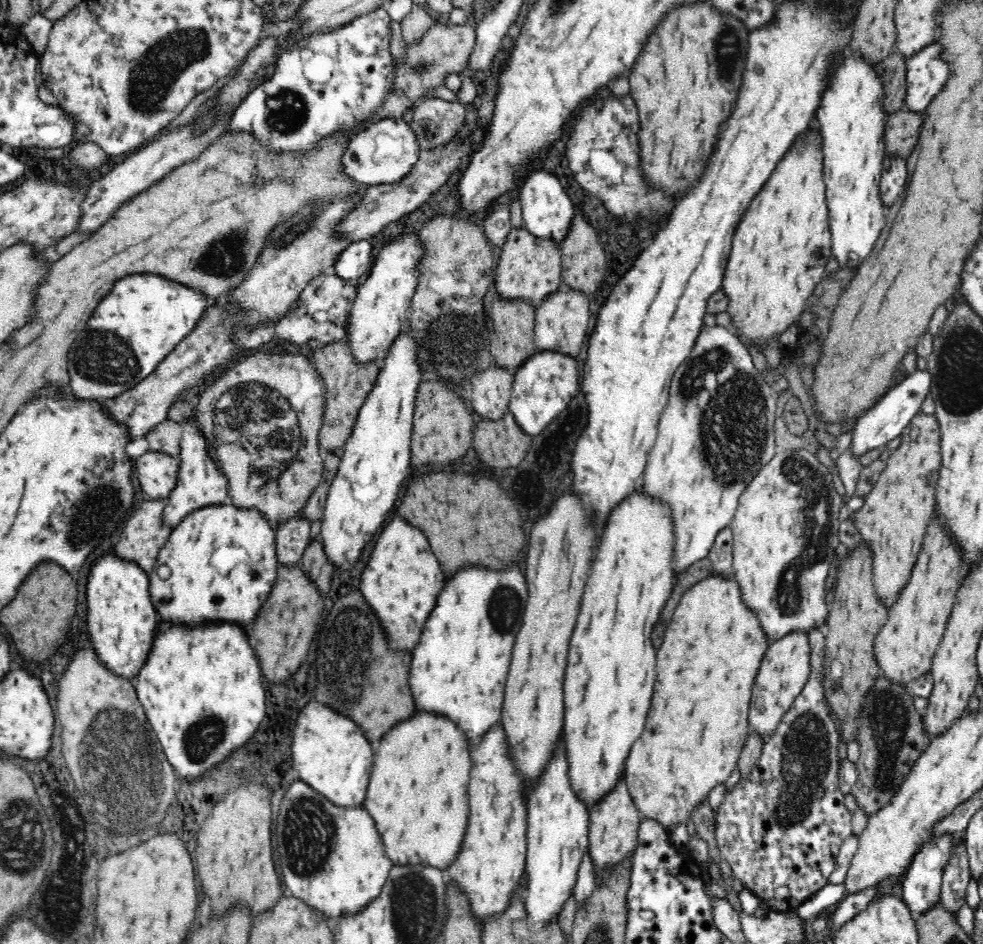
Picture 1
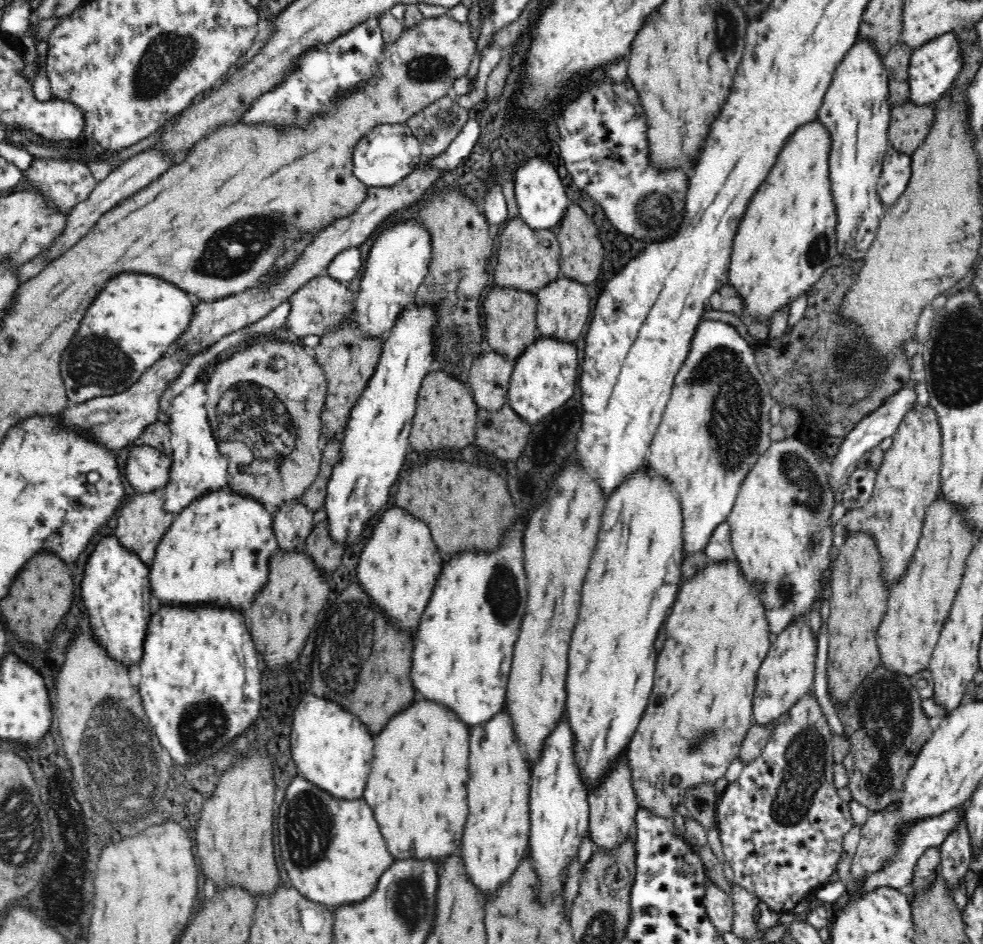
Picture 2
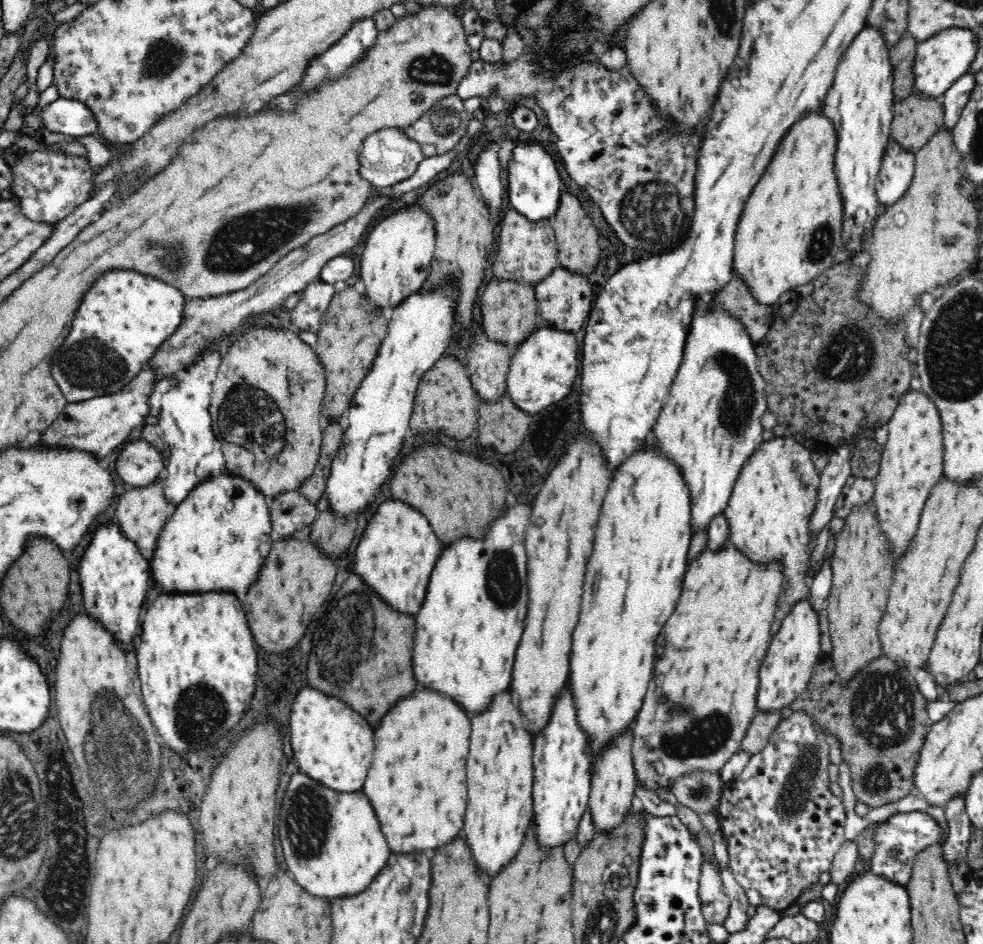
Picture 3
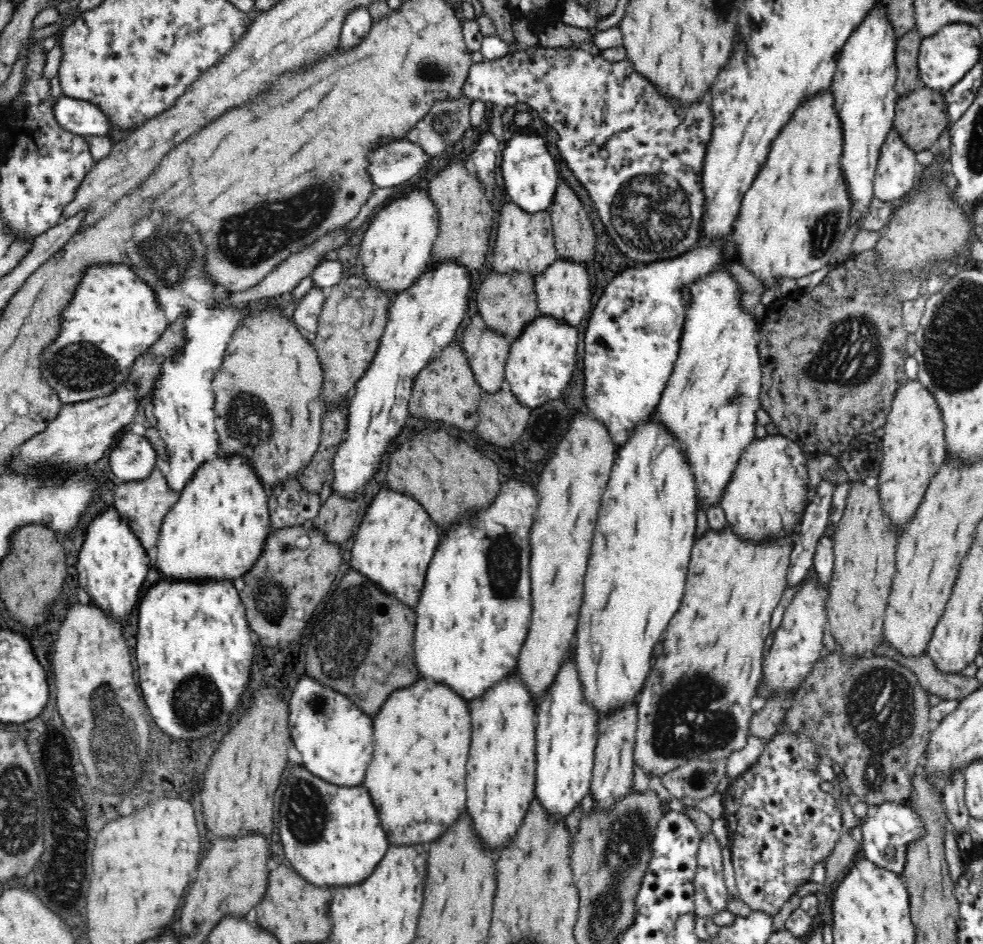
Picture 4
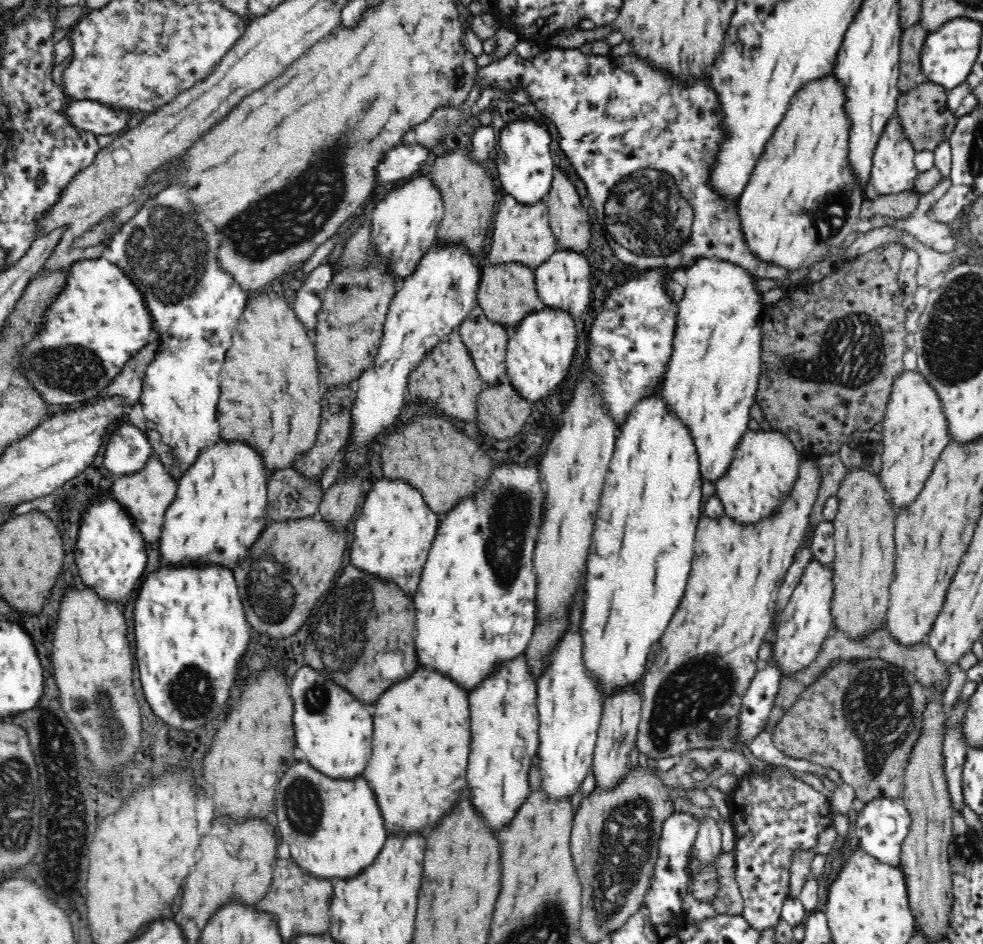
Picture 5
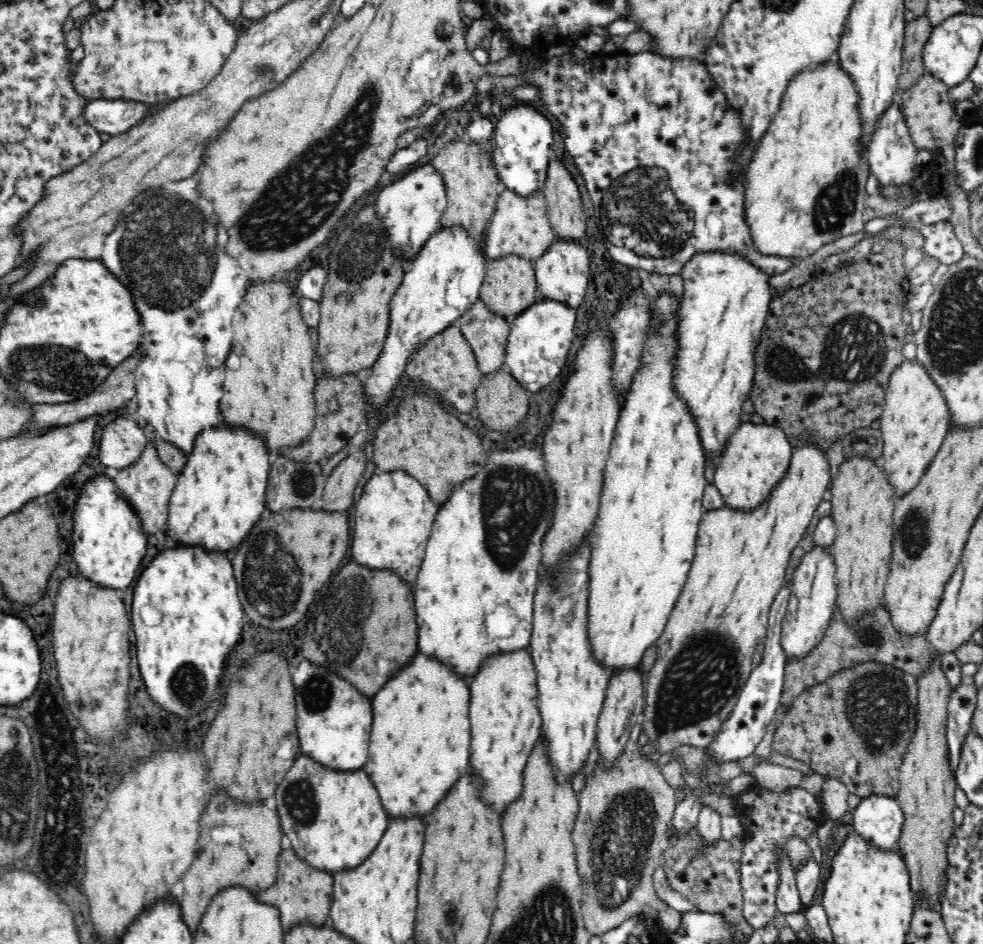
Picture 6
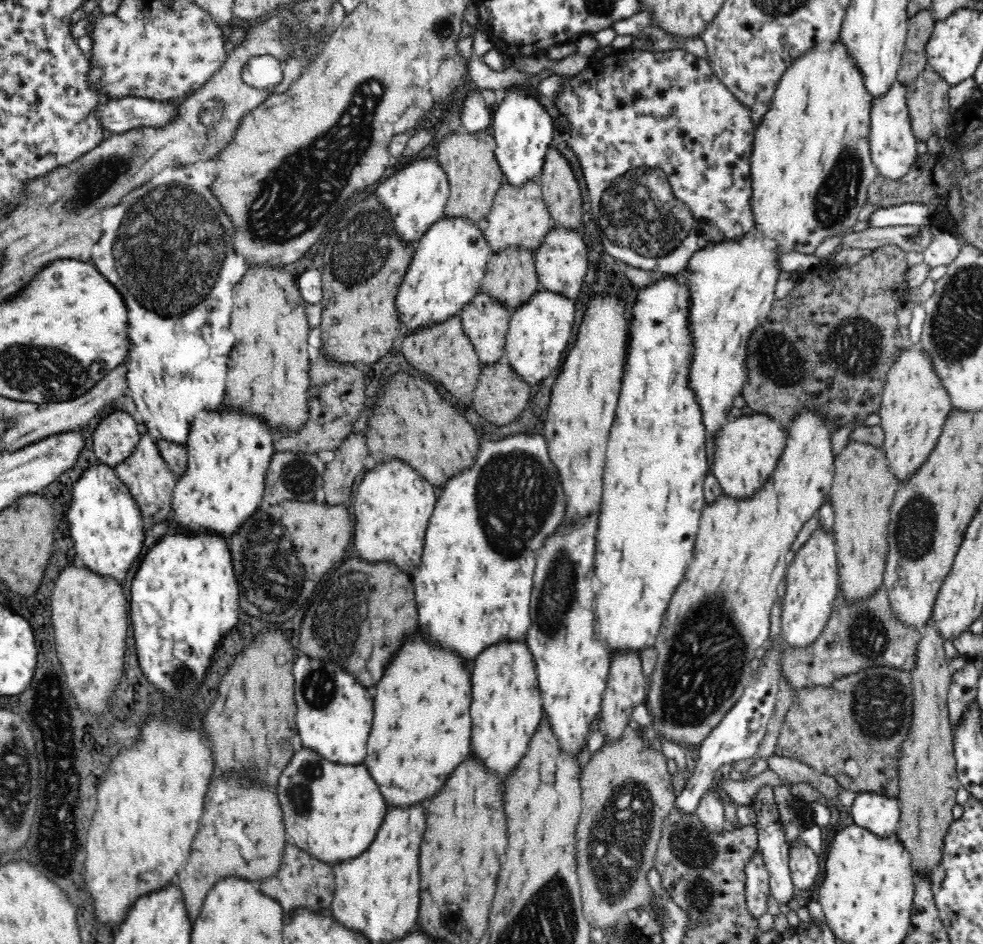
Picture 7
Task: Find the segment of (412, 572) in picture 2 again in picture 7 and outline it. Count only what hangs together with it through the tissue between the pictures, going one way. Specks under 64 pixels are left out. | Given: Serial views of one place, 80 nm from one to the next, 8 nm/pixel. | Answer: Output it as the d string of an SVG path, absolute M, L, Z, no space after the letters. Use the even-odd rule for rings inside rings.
M388 458L388 460L382 460L380 464L376 462L373 468L365 470L365 474L358 484L356 496L354 496L353 546L356 547L356 555L368 562L390 560L390 563L398 566L404 573L412 574L421 562L426 530L431 513L434 512L436 500L436 486L427 482L405 460Z

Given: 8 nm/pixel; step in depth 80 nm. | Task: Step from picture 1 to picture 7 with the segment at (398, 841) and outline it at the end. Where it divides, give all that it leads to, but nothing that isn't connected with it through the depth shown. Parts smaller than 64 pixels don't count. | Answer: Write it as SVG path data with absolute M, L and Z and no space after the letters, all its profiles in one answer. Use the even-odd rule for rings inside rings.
M419 626L414 632L410 632L406 636L406 644L390 660L382 680L375 684L374 688L376 696L373 723L363 764L379 785L389 808L410 806L412 802L430 800L438 792L438 788L442 788L448 774L471 750L472 722L469 711L472 702L471 664L469 661L464 662L456 652L436 648L432 642L422 642L426 640L426 636Z

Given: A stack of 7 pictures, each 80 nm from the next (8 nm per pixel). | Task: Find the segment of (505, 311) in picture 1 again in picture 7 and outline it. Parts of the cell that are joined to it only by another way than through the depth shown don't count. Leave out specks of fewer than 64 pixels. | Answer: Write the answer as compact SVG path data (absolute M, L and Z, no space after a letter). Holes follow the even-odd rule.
M510 246L493 251L490 254L488 266L486 267L486 276L484 276L480 288L482 292L487 292L492 298L499 300L499 302L510 308L511 311L514 311L540 288L535 258L530 248Z

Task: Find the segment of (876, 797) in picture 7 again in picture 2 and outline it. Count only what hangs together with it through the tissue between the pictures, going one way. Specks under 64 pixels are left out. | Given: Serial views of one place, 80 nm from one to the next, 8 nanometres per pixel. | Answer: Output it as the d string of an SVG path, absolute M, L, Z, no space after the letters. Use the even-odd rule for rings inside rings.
M954 809L938 816L918 818L914 822L902 822L902 824L898 824L896 833L898 833L899 840L894 842L896 850L886 858L886 864L880 870L872 872L866 878L861 888L863 890L872 890L872 888L878 888L878 886L889 886L890 888L897 888L900 892L910 895L911 889L908 886L912 884L918 859L924 854L927 848L939 847L944 842L946 836L956 828L956 824L958 824L958 815L956 815Z

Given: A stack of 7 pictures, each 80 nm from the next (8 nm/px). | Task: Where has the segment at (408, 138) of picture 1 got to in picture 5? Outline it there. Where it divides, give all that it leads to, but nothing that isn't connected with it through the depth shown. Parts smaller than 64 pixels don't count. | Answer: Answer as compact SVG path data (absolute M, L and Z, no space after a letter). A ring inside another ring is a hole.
M404 145L391 148L383 158L383 161L376 166L377 183L402 182L410 179L410 176L419 173L424 160L428 158L428 148L418 145Z

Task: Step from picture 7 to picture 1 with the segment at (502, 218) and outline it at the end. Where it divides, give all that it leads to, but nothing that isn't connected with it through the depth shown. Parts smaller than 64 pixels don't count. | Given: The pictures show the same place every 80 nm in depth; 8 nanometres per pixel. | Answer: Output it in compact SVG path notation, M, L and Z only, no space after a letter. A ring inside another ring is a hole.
M512 226L502 244L498 262L495 263L494 286L503 298L523 298L540 306L544 296L556 292L563 284L562 261L558 243L534 236L525 226Z

